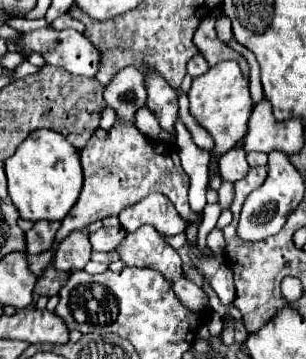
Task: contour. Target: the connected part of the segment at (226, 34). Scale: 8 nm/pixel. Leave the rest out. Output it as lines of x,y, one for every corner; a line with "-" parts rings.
218,17
216,19
216,33
222,41
230,41
232,39
232,29
230,29
230,19
228,17

